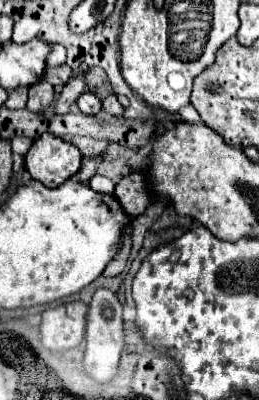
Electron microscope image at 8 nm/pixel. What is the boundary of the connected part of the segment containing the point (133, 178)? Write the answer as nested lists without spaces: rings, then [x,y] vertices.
[[[137,170],[137,172],[127,174],[115,186],[115,198],[119,200],[125,214],[129,214],[131,218],[143,214],[147,206],[151,204],[151,192],[149,192],[149,182],[147,182],[145,172]]]

